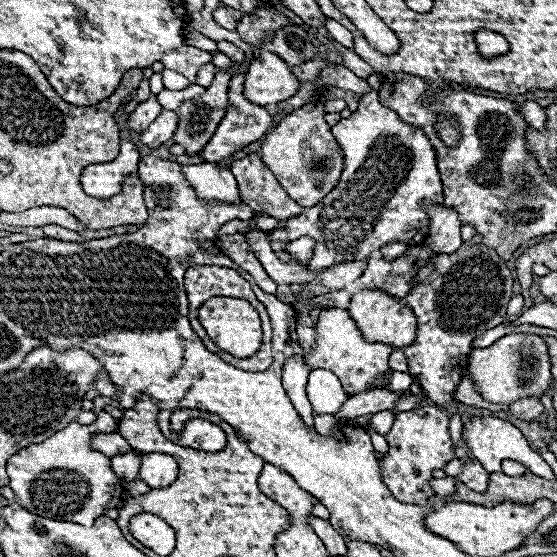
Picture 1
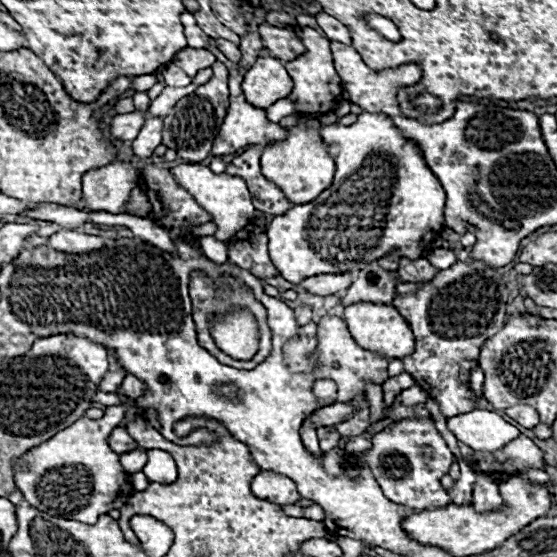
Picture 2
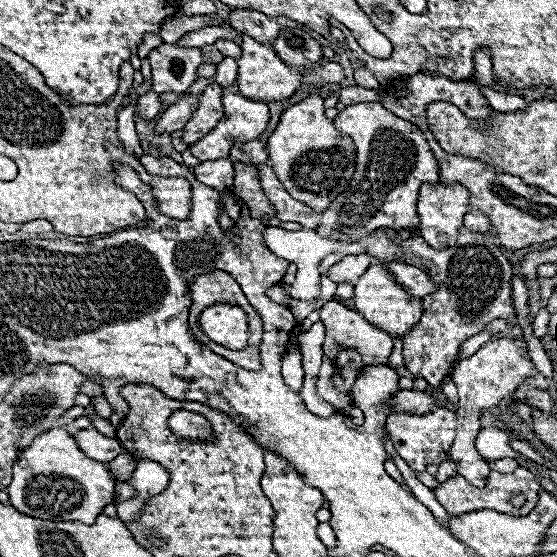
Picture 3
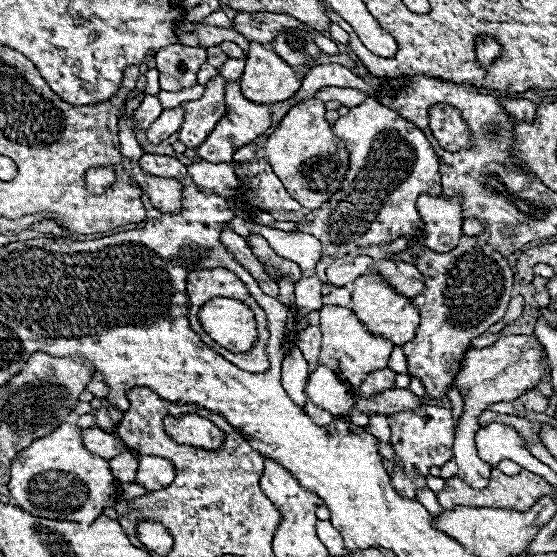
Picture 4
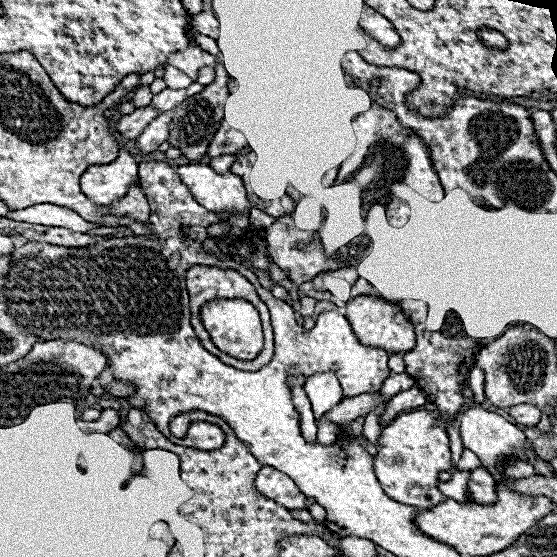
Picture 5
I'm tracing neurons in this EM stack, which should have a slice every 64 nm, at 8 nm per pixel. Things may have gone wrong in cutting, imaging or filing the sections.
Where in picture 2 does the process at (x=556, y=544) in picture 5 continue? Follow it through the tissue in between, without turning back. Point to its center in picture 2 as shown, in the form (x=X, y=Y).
(x=552, y=536)

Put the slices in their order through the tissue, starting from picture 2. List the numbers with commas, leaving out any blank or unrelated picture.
2, 5, 1, 4, 3

